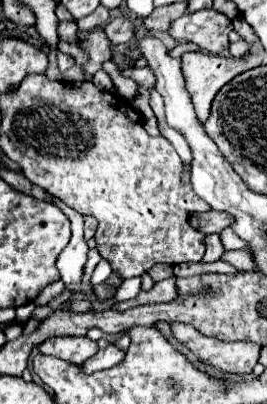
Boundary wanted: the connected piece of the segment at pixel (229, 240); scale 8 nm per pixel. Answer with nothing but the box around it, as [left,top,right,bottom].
[220,232,248,250]

